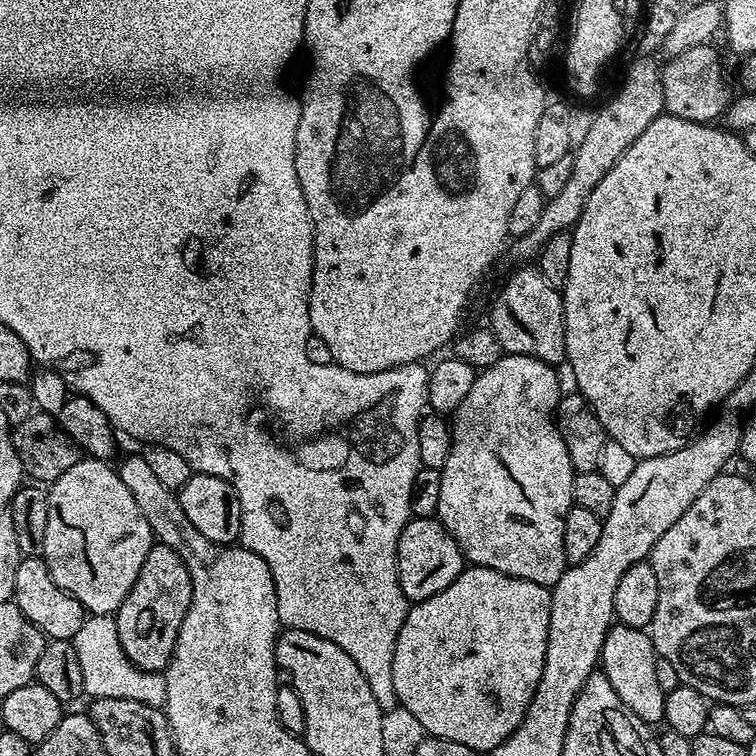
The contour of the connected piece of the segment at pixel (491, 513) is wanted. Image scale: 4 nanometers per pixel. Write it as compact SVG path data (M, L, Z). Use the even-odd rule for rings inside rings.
M505 354L477 375L470 394L451 417L452 445L446 466L439 469L441 490L436 516L458 542L469 565L498 570L507 576L551 586L562 578L566 561L562 530L572 503L574 469L566 442L556 428L554 413L562 389L551 364L529 356Z

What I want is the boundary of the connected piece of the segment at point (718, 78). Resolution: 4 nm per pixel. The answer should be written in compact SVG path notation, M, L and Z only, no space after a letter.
M711 43L694 46L686 54L671 57L663 65L660 73L662 94L664 95L664 112L670 116L686 118L690 122L706 124L716 122L725 115L728 105L734 99L734 92L728 89L728 80L724 77L724 64Z

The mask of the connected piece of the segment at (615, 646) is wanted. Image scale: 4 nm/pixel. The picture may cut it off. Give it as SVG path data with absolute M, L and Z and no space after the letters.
M616 622L606 634L598 661L606 678L610 678L610 686L614 686L618 698L622 698L628 709L642 718L645 726L659 725L664 719L664 691L662 686L658 686L656 657L656 647L645 629Z

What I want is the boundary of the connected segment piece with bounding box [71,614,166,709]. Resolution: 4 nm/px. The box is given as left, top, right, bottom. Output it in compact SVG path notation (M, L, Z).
M89 615L82 622L82 630L74 634L71 642L74 651L78 654L78 663L82 666L82 686L85 697L134 698L134 702L146 702L146 706L163 709L166 702L164 673L147 672L134 666L134 662L126 658L126 650L122 650L122 642L118 642L115 615Z

